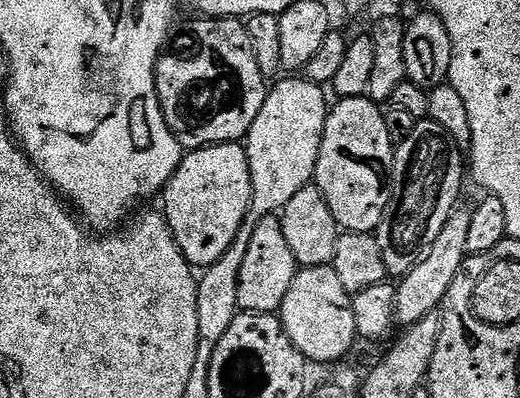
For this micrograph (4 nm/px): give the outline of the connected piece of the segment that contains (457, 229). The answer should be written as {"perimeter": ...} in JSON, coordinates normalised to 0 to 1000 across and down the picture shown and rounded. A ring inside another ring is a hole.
{"perimeter":[[[873,525],[869,543],[852,563],[852,583],[829,613],[829,633],[787,688],[769,701],[771,719],[762,721],[763,774],[760,799],[773,822],[796,819],[813,794],[835,786],[846,771],[848,756],[860,744],[860,724],[888,686],[887,666],[898,656],[898,590],[906,585],[908,525]]]}

